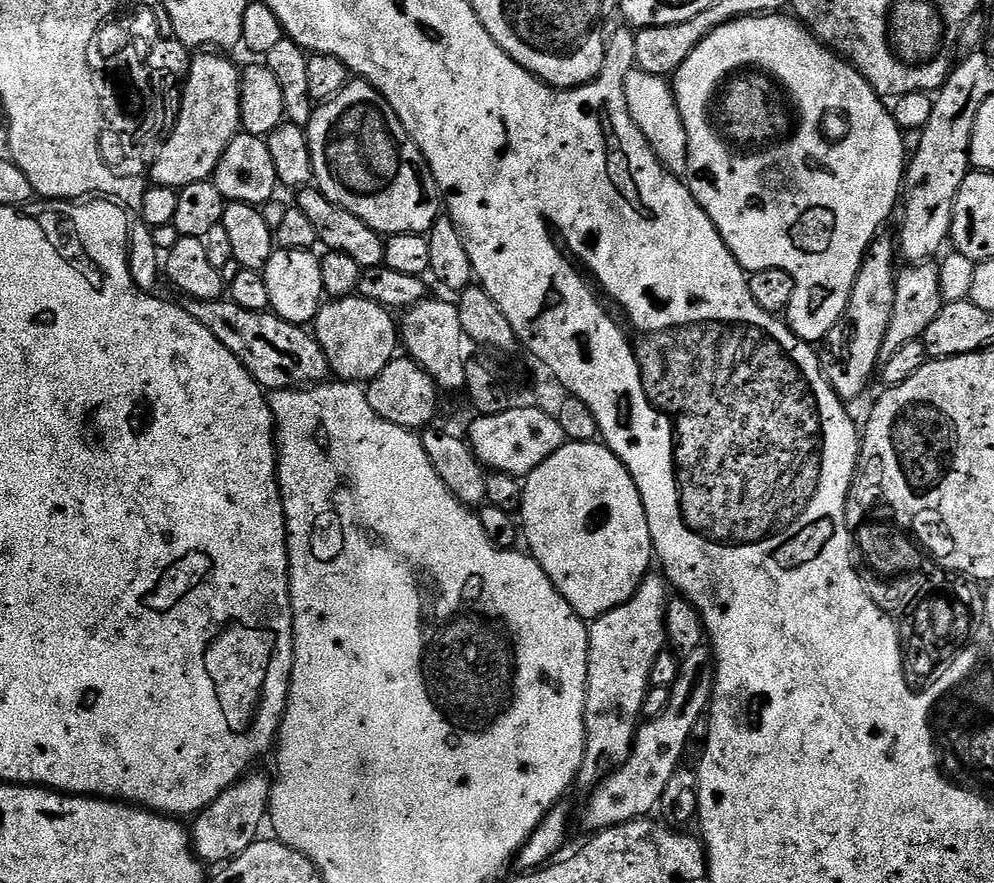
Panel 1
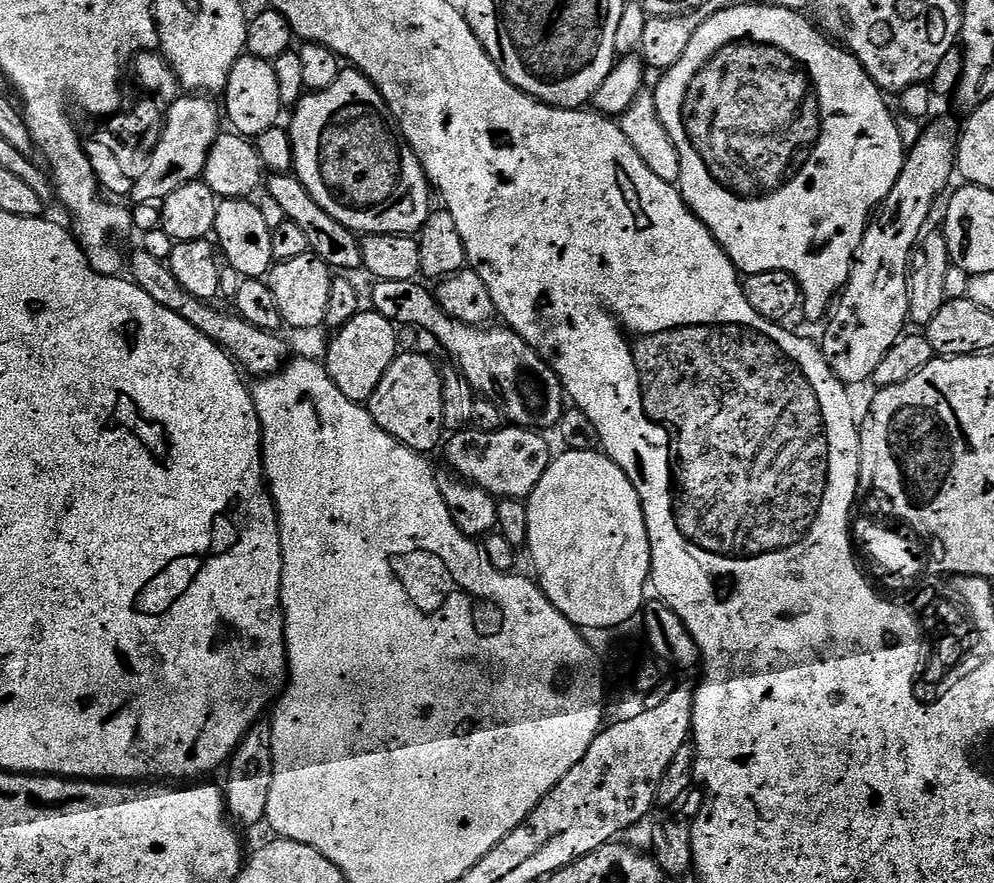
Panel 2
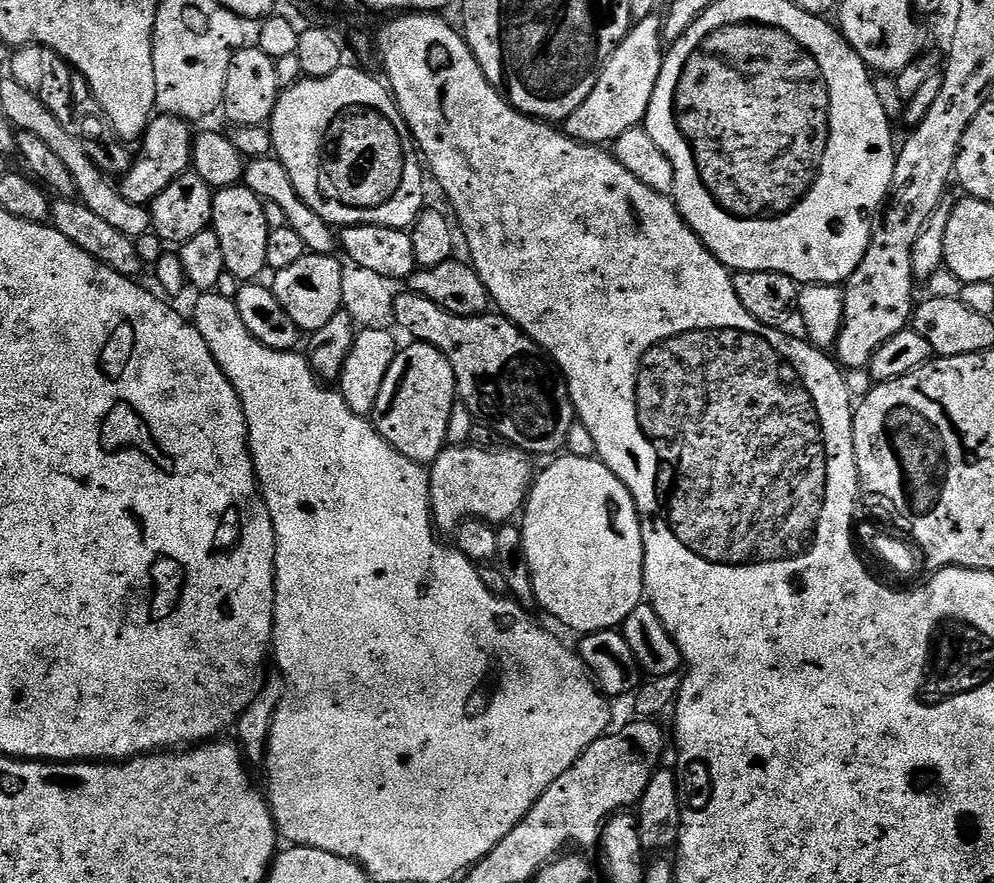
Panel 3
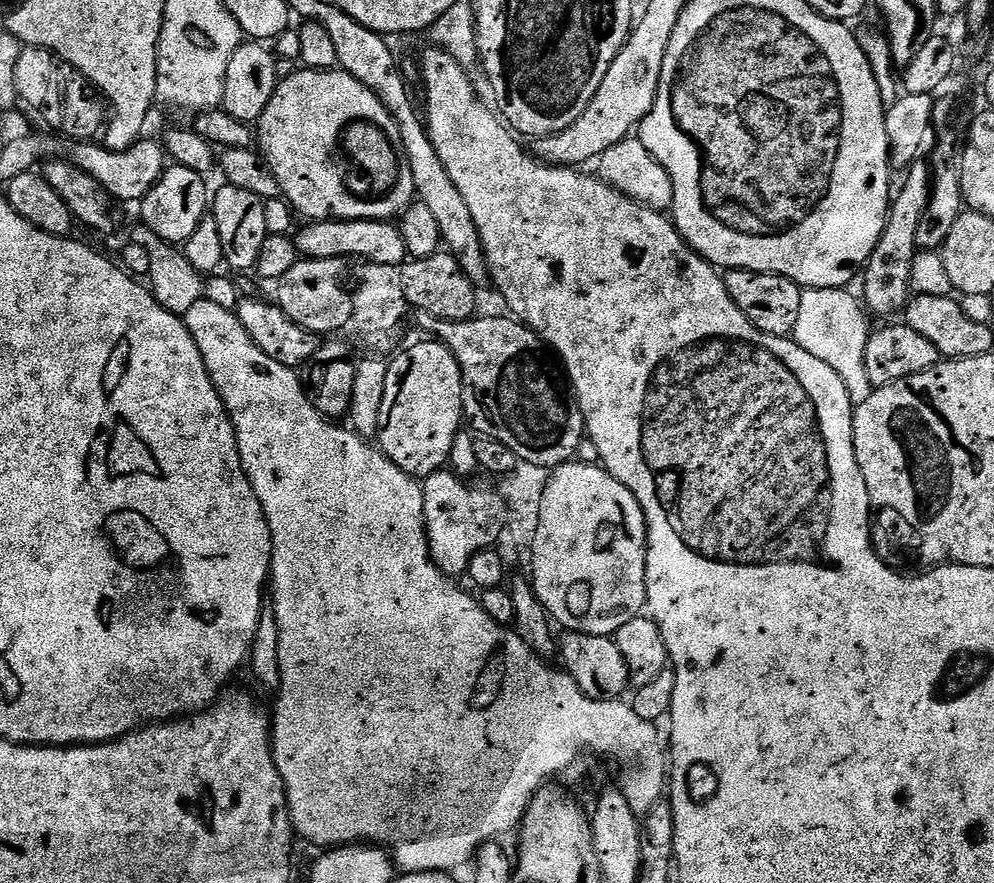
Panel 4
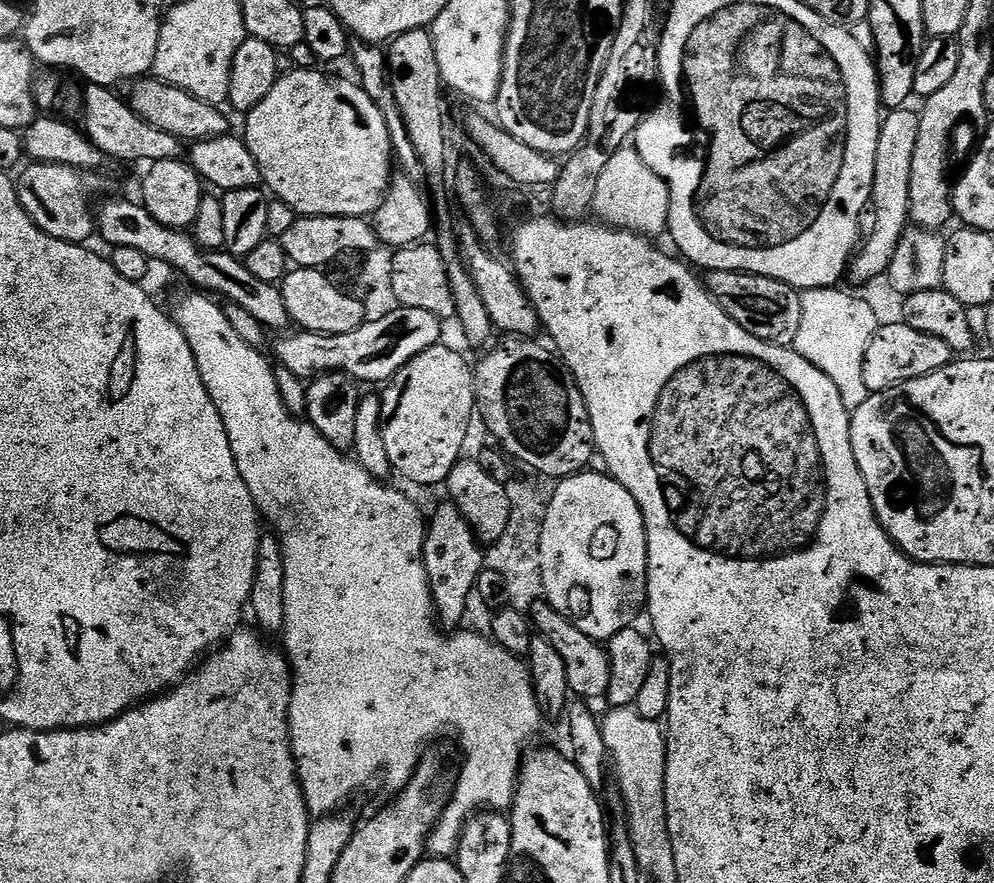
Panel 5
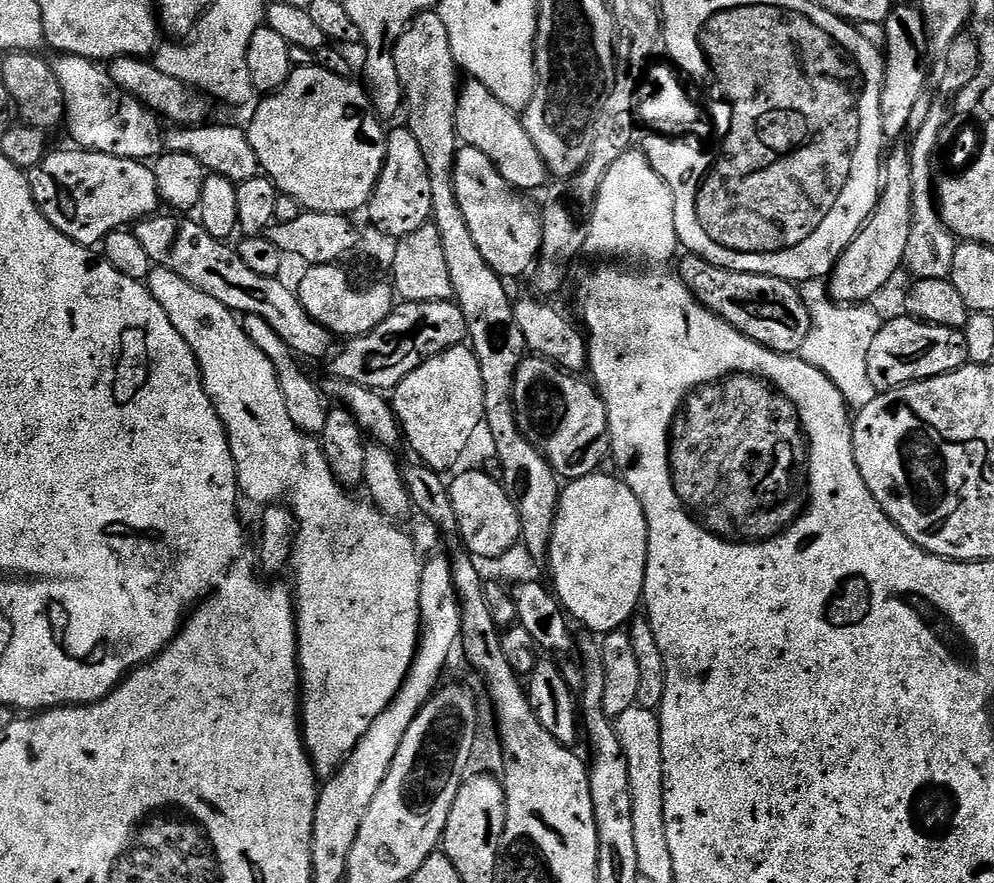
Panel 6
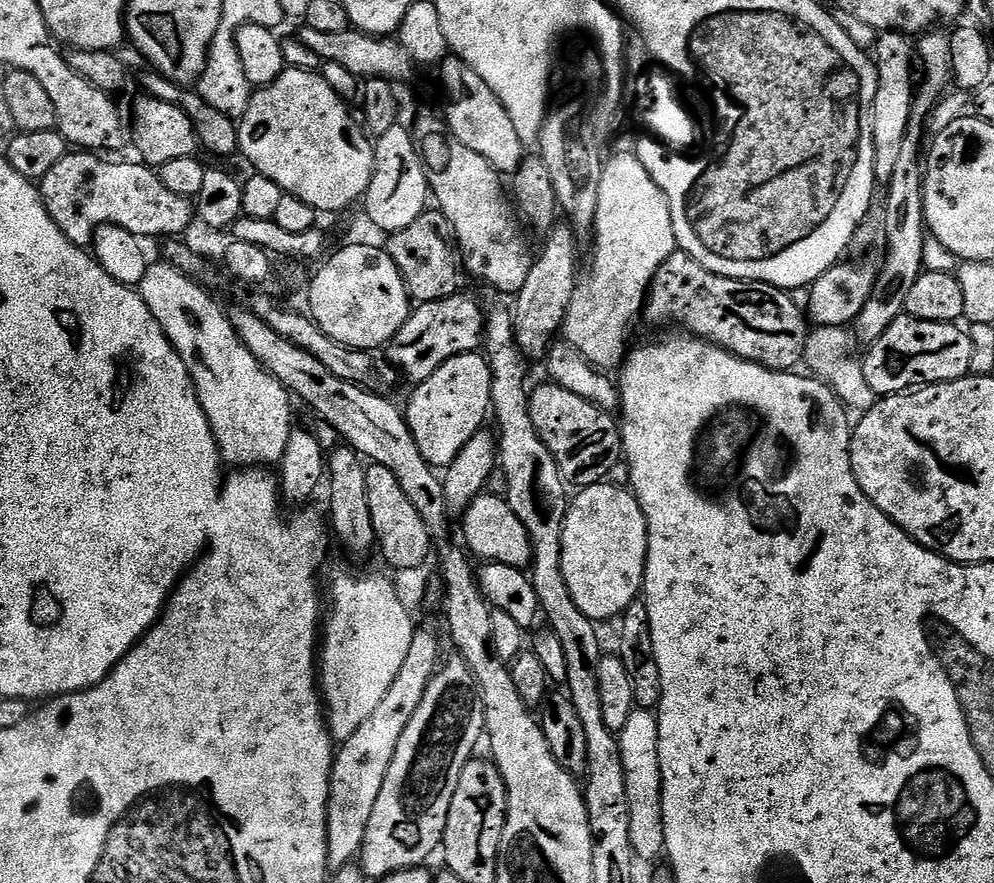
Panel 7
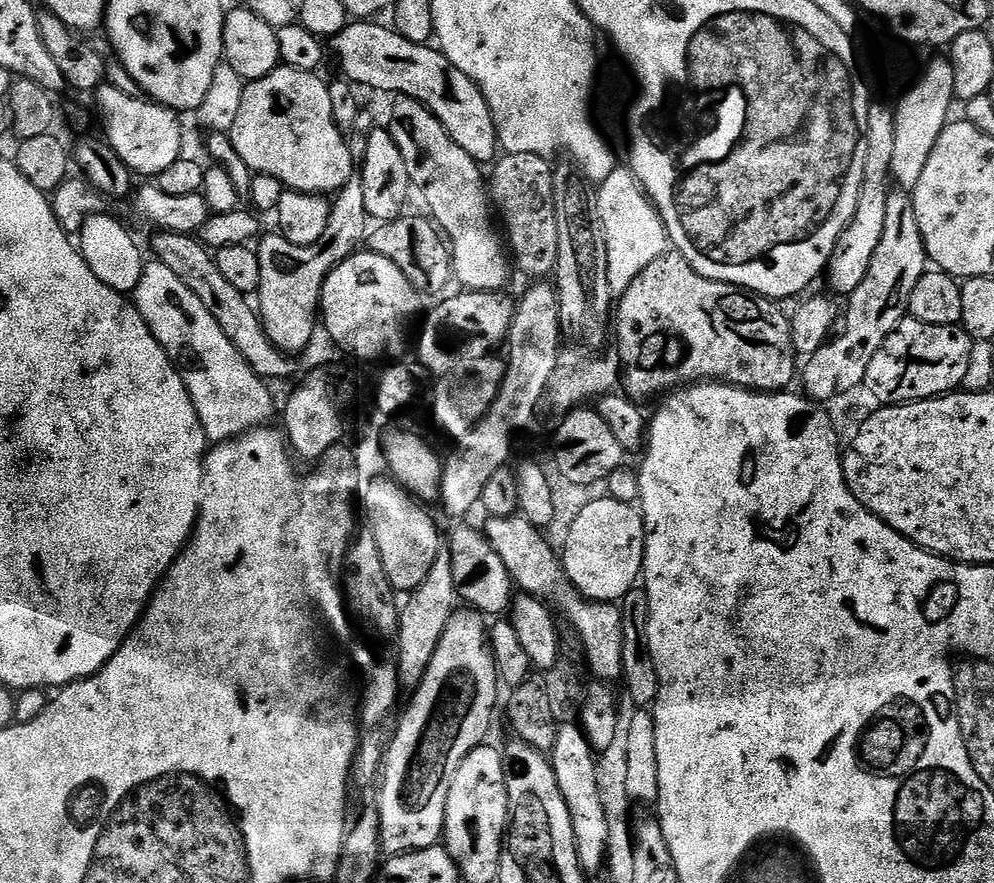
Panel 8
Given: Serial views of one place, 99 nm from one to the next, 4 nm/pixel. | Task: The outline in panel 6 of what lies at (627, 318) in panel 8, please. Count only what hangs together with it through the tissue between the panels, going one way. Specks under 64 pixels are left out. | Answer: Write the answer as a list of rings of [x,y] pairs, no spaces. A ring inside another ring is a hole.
[[[685,255],[680,264],[679,279],[692,295],[708,311],[721,316],[745,336],[771,352],[781,354],[799,353],[810,330],[811,315],[803,304],[795,283],[749,272],[732,272],[729,268],[717,268],[698,256]]]

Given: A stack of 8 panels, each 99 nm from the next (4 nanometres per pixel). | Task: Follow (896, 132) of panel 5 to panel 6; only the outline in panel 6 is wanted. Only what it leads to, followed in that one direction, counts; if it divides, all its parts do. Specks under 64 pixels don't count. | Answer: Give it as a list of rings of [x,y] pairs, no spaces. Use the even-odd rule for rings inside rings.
[[[904,146],[891,152],[892,149],[882,164],[882,187],[875,210],[829,273],[828,292],[830,299],[837,304],[869,303],[874,294],[903,267],[906,245],[912,229],[910,154]]]

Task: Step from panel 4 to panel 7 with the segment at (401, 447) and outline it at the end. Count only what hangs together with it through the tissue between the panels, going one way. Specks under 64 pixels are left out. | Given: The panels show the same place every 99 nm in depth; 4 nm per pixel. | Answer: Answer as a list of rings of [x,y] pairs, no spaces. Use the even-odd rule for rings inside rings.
[[[474,351],[450,358],[442,366],[438,366],[438,370],[430,374],[430,378],[419,381],[413,388],[416,389],[408,400],[406,415],[414,434],[414,442],[422,458],[433,470],[447,470],[454,458],[458,458],[462,446],[466,446],[466,442],[470,442],[470,438],[474,438],[474,434],[478,434],[485,427],[484,419],[489,419],[492,407],[492,371],[488,365],[488,357]]]

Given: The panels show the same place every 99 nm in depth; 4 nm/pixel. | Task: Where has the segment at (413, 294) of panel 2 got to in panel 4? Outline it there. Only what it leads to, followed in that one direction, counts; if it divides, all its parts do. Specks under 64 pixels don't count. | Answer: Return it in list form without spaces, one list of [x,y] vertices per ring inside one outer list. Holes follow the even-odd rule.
[[[416,312],[414,318],[420,323],[424,334],[431,334],[454,354],[462,370],[464,419],[469,425],[472,423],[471,431],[481,437],[496,439],[513,451],[519,461],[525,460],[555,470],[561,464],[576,460],[578,446],[586,438],[584,415],[578,406],[576,393],[573,392],[567,375],[557,367],[557,357],[528,325],[520,323],[515,318],[504,316],[480,314],[470,320],[450,322],[439,320],[425,312]]]

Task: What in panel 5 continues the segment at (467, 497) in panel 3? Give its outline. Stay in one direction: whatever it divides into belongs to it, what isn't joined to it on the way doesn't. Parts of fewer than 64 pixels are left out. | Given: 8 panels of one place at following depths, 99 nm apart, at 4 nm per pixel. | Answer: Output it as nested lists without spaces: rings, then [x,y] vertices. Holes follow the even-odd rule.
[[[443,502],[436,508],[432,520],[427,521],[424,533],[424,565],[432,595],[432,606],[436,609],[439,623],[445,629],[461,627],[468,612],[468,599],[473,599],[476,578],[485,571],[485,549],[468,525],[468,520],[451,502]],[[445,624],[445,625],[444,625]],[[448,627],[448,628],[447,628]]]

